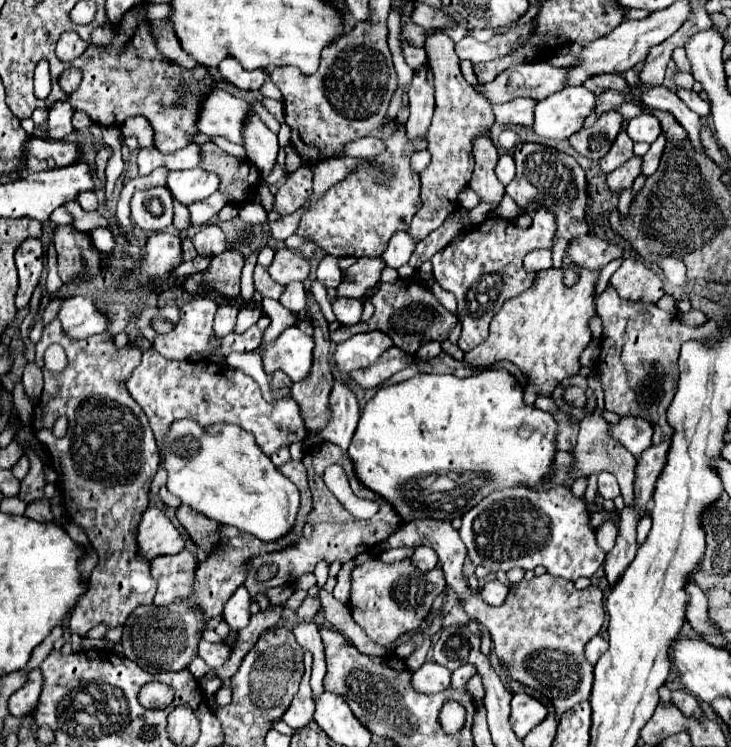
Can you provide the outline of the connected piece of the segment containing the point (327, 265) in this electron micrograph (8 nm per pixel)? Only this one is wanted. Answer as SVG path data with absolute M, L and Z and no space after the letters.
M324 257L318 265L318 281L326 287L326 289L336 289L342 281L342 273L338 267L338 259L336 257Z

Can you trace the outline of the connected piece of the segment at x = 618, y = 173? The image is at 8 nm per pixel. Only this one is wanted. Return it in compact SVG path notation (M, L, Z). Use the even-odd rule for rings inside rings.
M632 157L630 163L626 163L626 167L618 167L616 171L612 171L608 177L606 177L606 185L612 193L620 195L624 189L630 189L636 175L640 173L640 163L642 159L640 157Z

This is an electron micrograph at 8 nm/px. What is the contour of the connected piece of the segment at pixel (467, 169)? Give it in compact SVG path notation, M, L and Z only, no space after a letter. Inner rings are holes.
M436 31L432 37L426 39L424 45L430 61L430 69L434 73L436 85L436 111L432 117L432 125L428 129L428 151L432 155L430 165L420 173L422 179L422 207L414 215L410 223L410 237L416 241L426 239L434 229L438 229L448 215L452 215L458 207L458 193L468 187L472 171L474 171L474 157L472 157L472 143L474 139L486 135L494 125L494 115L490 103L482 99L474 91L470 83L464 81L458 65L458 55L454 51L454 43L442 33Z

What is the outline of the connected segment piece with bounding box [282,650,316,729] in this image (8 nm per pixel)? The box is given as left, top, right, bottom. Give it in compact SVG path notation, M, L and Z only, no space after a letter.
M306 650L303 659L304 674L300 683L300 691L298 691L298 695L294 697L292 705L288 707L286 715L282 717L282 721L284 721L286 725L290 725L292 729L302 729L302 727L306 727L306 725L312 721L312 717L314 717L314 707L316 707L316 705L314 705L309 684L312 662L313 657L311 652Z

